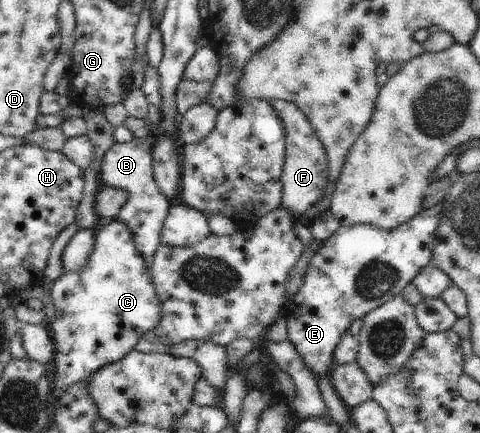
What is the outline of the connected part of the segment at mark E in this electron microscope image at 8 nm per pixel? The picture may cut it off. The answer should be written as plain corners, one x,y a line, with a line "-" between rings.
438,204
422,210
410,221
388,231
376,225
340,226
330,239
322,242
320,248
316,249
314,257
308,263
304,283
298,293
287,302
284,316
287,321
288,340
294,344
306,367
316,373
317,380
324,377
330,365
335,363
335,347
338,347
342,335
349,332
350,325
358,319
363,320
370,311
390,301
410,284
424,267
430,266
440,217
442,217
442,205

